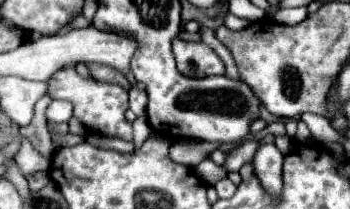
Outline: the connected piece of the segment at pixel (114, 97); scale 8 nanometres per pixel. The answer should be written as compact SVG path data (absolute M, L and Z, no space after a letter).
M74 67L60 69L50 81L48 81L48 93L54 99L64 99L74 105L74 117L92 133L104 135L104 137L118 137L124 141L132 141L132 123L126 121L124 111L128 109L128 91L124 91L118 85L102 83L94 79L82 79Z

